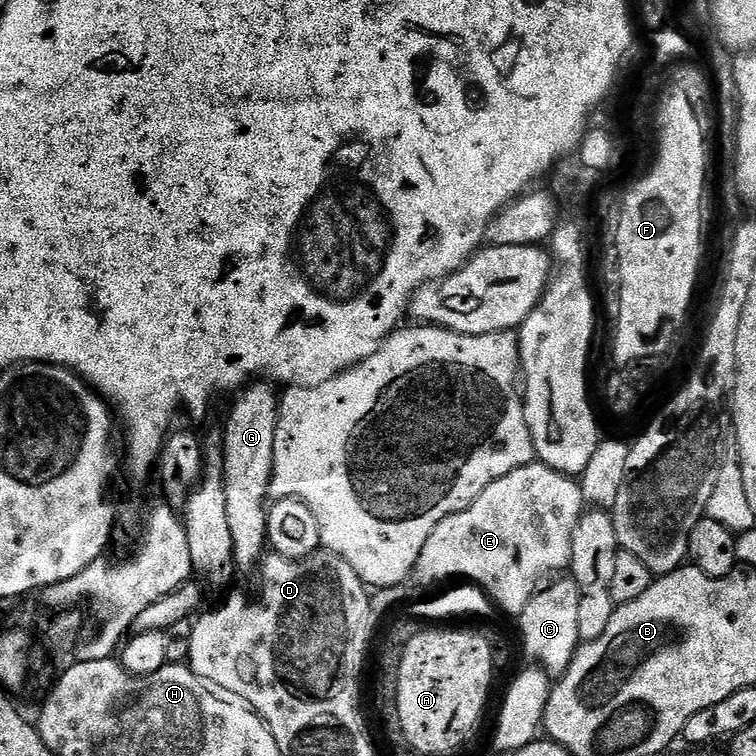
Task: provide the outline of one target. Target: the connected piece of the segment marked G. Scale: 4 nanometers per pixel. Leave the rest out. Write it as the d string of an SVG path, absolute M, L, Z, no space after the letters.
M252 382L235 393L228 421L222 427L224 437L224 481L226 482L226 515L230 522L230 538L234 540L234 558L237 569L255 569L266 552L268 544L268 508L264 500L269 499L268 486L274 470L274 434L280 417L278 392L271 383Z

